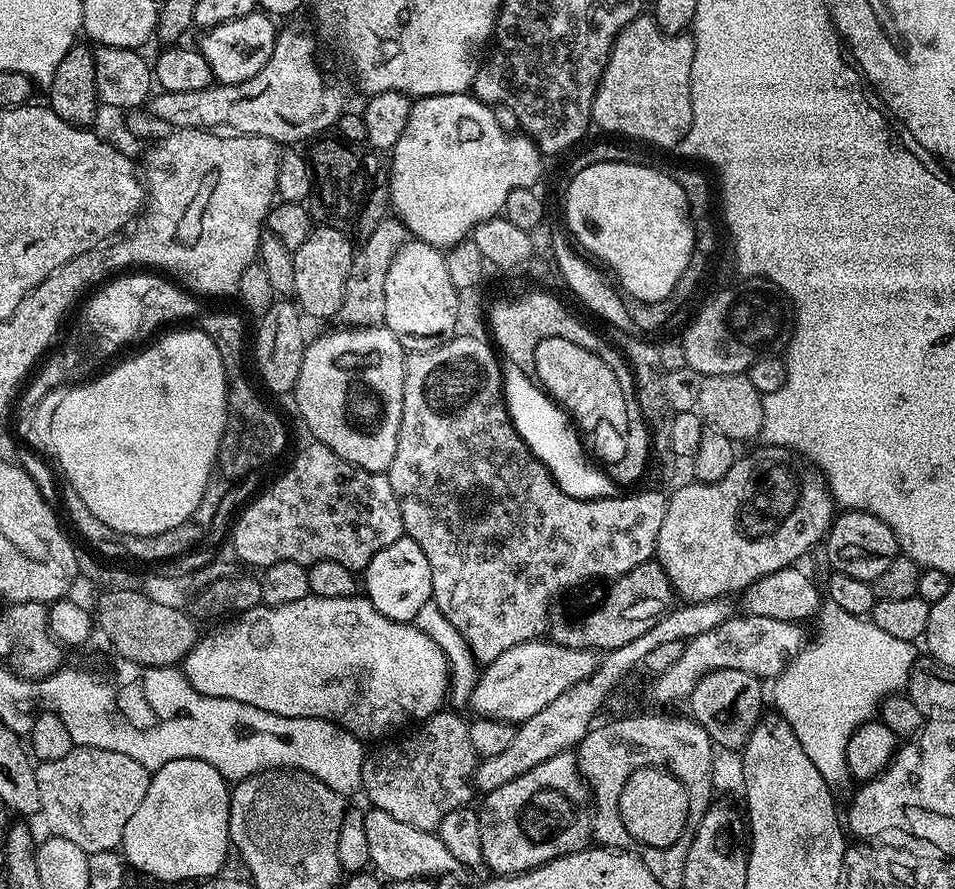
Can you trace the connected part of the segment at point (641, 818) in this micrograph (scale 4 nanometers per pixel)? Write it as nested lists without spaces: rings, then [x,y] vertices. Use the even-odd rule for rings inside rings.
[[[645,764],[636,768],[626,780],[619,795],[619,813],[632,840],[645,848],[665,848],[673,845],[688,828],[689,792],[683,779],[673,776],[667,769]]]

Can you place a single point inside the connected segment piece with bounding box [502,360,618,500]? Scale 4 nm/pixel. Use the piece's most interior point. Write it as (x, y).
(546, 428)

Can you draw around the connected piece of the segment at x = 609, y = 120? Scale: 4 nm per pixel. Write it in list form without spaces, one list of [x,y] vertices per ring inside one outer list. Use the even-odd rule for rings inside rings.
[[[651,15],[636,16],[616,35],[594,98],[592,124],[604,132],[617,132],[620,136],[633,136],[660,148],[675,149],[692,125],[690,70],[694,66],[695,49],[696,41],[691,35],[663,32]]]

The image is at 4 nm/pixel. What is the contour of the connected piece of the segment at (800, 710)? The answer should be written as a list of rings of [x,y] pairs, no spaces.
[[[831,602],[821,603],[818,613],[818,621],[820,620],[820,637],[816,641],[805,643],[803,650],[791,660],[786,667],[780,671],[779,676],[775,677],[774,684],[776,689],[771,689],[770,696],[776,699],[775,711],[787,722],[794,730],[794,738],[798,738],[798,742],[802,742],[802,750],[806,754],[806,758],[810,758],[810,762],[814,762],[814,766],[818,766],[818,774],[822,774],[822,778],[827,780],[829,785],[836,786],[840,779],[848,776],[848,767],[846,766],[846,742],[850,738],[850,734],[854,734],[854,730],[858,726],[862,726],[868,720],[873,719],[877,715],[880,703],[887,696],[897,695],[901,690],[908,687],[908,675],[914,666],[914,662],[918,658],[917,645],[911,640],[903,640],[902,638],[894,638],[891,634],[882,634],[882,630],[878,630],[878,626],[872,624],[871,619],[861,618],[854,614],[846,614],[846,610],[842,610],[842,606]]]

